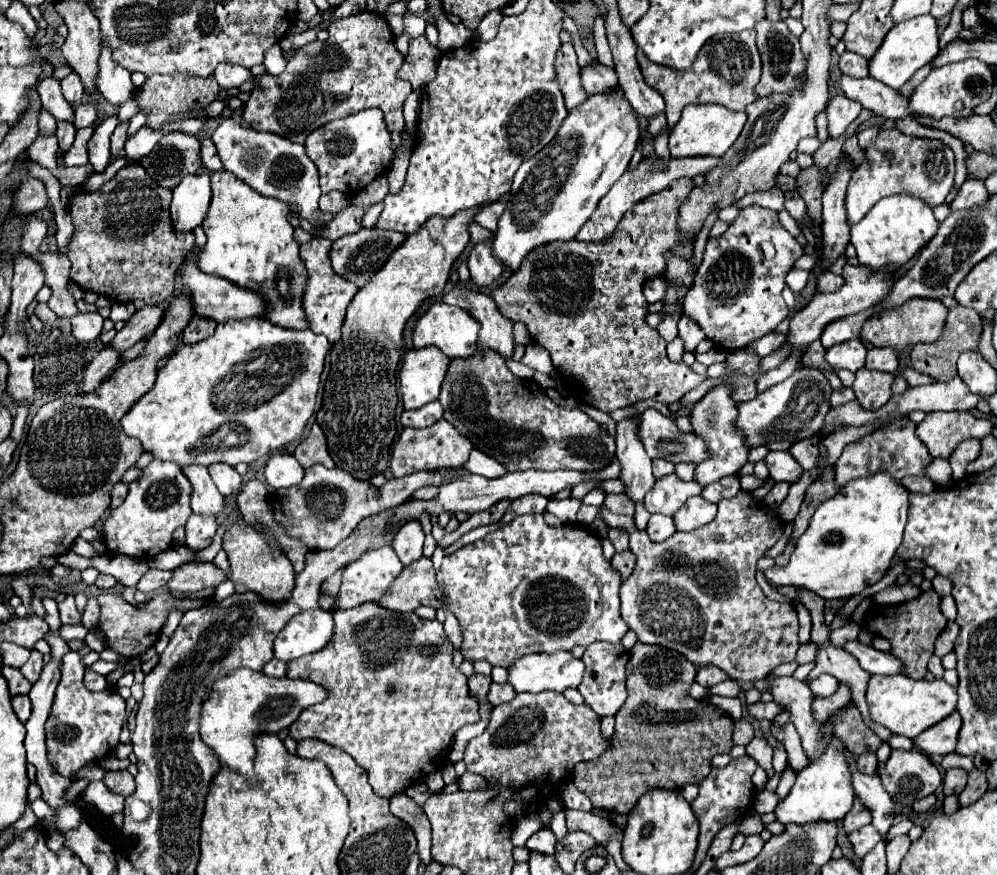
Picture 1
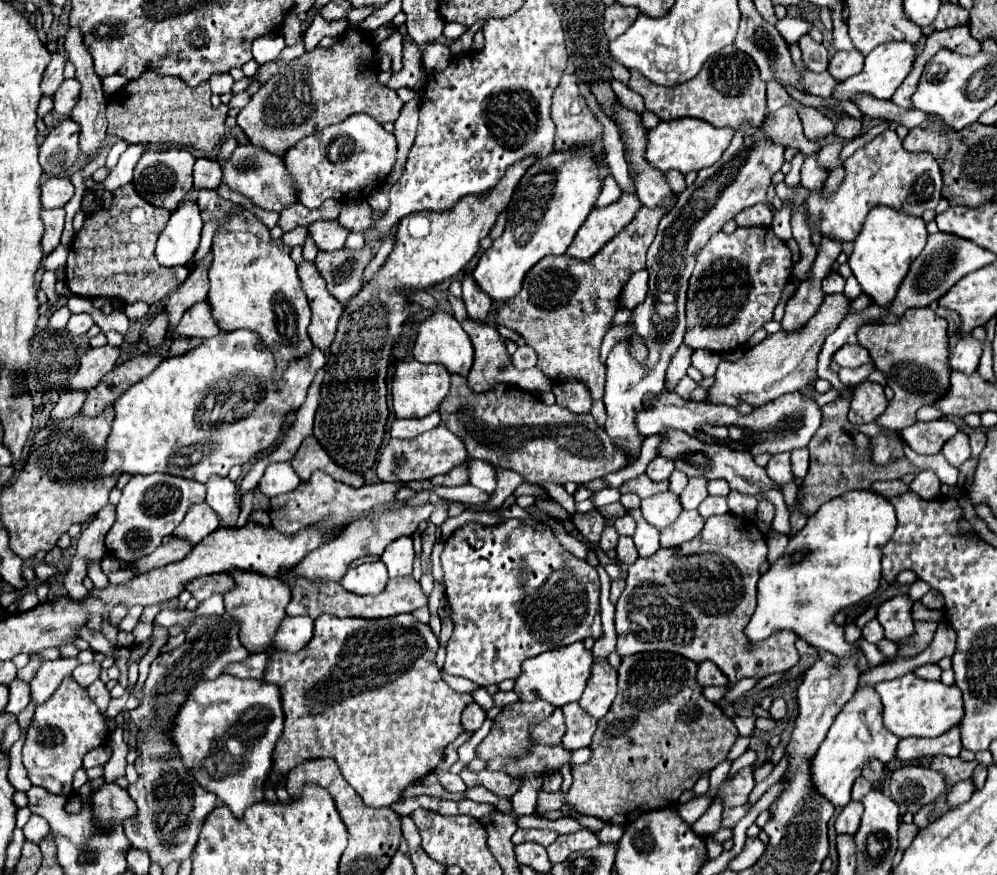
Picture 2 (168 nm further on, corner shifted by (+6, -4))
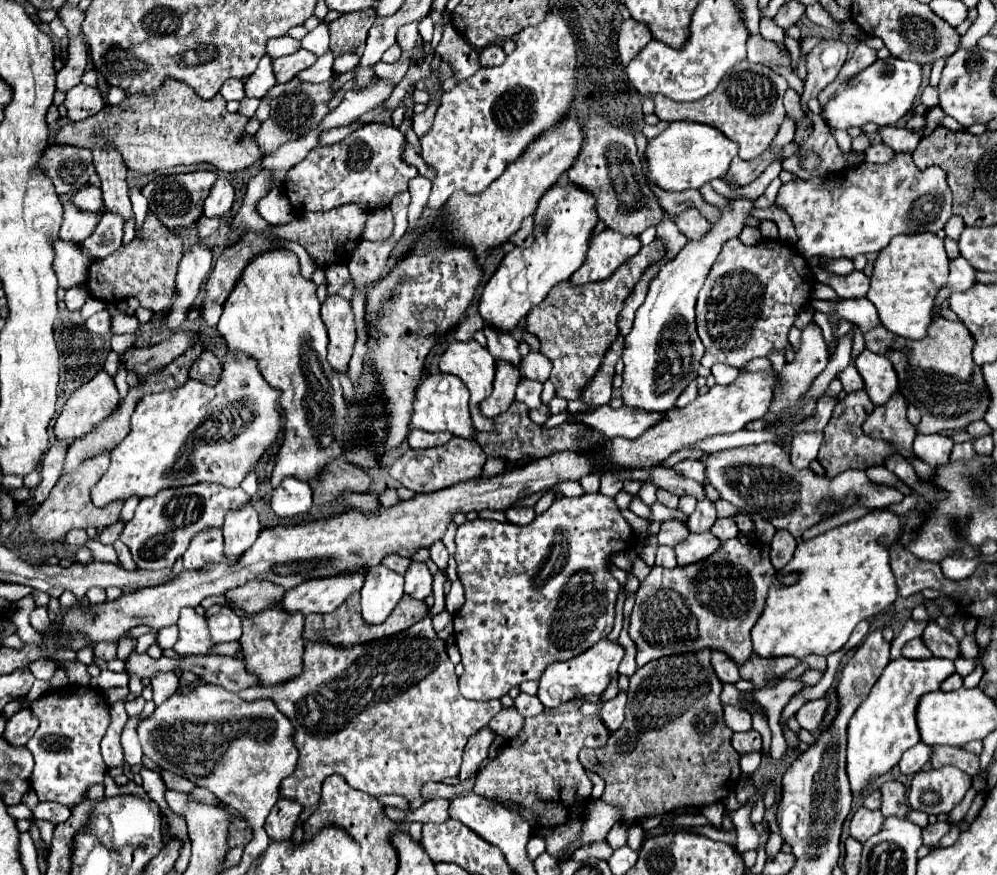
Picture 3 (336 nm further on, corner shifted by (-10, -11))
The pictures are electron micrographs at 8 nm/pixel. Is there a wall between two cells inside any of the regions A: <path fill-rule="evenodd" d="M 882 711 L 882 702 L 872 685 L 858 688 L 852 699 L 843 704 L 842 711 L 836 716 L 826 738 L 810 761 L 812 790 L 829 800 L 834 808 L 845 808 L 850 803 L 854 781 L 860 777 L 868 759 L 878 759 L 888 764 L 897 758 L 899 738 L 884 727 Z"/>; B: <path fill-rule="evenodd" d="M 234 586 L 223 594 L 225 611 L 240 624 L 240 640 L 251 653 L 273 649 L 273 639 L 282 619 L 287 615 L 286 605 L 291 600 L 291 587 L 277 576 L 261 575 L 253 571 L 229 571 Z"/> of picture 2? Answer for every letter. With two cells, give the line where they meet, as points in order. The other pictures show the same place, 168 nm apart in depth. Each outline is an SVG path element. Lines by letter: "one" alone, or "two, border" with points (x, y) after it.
A: one
B: one

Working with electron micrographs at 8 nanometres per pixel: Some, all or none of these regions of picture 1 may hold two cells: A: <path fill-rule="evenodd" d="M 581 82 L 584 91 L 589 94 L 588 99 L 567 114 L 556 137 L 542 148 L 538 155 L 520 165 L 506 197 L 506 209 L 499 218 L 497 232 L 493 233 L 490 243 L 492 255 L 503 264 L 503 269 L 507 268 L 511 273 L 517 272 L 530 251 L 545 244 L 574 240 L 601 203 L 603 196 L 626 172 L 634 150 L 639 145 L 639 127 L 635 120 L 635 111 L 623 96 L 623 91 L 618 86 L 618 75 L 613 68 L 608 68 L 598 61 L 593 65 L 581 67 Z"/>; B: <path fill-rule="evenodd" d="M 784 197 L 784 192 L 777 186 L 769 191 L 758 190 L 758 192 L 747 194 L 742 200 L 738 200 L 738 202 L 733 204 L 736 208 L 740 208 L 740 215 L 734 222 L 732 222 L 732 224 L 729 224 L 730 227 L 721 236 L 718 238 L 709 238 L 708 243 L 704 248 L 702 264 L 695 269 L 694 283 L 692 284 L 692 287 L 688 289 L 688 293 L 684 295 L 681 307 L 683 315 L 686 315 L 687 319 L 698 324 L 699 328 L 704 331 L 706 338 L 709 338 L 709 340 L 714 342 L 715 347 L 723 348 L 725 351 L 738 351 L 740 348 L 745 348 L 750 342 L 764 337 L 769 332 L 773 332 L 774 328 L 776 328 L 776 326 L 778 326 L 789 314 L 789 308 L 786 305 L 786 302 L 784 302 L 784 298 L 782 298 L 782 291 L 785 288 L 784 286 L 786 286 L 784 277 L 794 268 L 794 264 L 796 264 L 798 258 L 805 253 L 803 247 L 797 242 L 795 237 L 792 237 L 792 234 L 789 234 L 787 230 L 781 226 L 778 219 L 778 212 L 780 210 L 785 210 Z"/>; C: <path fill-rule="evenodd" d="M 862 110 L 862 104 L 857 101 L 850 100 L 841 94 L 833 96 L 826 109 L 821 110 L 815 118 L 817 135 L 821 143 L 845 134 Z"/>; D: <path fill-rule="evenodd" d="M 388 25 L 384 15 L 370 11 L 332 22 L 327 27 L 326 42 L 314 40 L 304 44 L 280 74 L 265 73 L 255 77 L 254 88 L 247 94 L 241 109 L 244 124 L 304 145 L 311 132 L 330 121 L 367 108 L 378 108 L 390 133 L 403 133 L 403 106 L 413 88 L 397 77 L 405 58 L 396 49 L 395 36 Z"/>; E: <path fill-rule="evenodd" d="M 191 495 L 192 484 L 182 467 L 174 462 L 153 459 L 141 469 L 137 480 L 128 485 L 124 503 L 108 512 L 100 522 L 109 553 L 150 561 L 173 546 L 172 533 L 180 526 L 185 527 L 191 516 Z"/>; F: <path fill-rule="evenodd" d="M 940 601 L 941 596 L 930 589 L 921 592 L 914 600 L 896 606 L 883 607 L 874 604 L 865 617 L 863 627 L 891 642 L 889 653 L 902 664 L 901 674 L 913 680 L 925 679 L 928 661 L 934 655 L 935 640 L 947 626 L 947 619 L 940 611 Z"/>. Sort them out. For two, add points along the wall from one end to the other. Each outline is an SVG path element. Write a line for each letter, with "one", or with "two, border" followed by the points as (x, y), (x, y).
A: two, border (618, 86), (611, 92), (589, 95)
B: two, border (740, 209), (747, 205), (758, 204), (762, 207), (774, 209), (777, 212)
C: two, border (825, 110), (827, 124), (829, 137)
D: one
E: one
F: one

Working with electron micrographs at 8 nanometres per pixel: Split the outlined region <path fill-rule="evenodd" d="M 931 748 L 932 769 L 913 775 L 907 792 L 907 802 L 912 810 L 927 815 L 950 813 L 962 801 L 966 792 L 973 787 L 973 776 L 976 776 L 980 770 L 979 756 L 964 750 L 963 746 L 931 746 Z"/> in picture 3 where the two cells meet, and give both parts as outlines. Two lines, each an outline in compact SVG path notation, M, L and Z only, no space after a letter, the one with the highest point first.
M931 746L931 748L930 763L934 769L953 766L971 776L976 776L980 770L979 756L971 751L964 750L963 746Z
M953 766L920 771L914 774L911 780L910 789L907 792L907 802L912 810L924 812L927 815L950 813L962 801L966 792L973 787L973 776Z

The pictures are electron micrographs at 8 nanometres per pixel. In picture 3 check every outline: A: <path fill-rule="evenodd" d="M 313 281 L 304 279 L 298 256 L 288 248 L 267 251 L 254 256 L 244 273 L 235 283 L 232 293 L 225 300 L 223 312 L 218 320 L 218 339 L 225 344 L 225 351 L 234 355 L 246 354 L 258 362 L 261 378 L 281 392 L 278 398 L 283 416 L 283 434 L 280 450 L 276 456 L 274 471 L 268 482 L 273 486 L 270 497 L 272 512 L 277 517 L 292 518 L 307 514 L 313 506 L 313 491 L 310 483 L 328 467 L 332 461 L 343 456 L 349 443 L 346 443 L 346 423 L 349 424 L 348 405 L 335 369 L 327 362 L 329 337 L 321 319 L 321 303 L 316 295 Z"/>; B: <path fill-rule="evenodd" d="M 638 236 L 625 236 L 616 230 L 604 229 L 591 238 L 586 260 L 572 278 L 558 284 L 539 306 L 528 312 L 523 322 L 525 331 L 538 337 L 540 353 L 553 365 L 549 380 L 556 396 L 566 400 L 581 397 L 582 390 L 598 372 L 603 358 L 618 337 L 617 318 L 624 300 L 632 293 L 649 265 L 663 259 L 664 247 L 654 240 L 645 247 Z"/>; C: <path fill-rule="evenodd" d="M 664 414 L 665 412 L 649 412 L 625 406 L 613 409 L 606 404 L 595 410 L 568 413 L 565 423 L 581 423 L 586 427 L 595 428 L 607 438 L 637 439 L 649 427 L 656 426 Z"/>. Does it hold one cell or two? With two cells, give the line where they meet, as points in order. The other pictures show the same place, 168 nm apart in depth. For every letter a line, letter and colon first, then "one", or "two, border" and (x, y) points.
A: two, border (309, 483), (289, 475), (274, 487)
B: two, border (642, 246), (610, 276), (603, 280), (584, 284), (568, 282)
C: one

